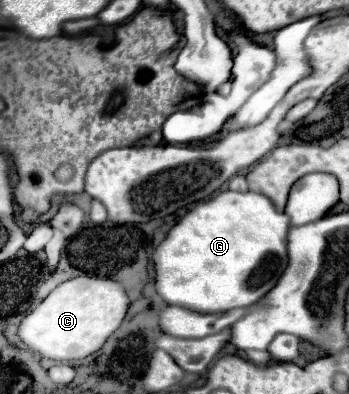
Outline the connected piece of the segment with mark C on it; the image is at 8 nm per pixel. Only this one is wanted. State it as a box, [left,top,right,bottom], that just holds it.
[18,276,130,360]

